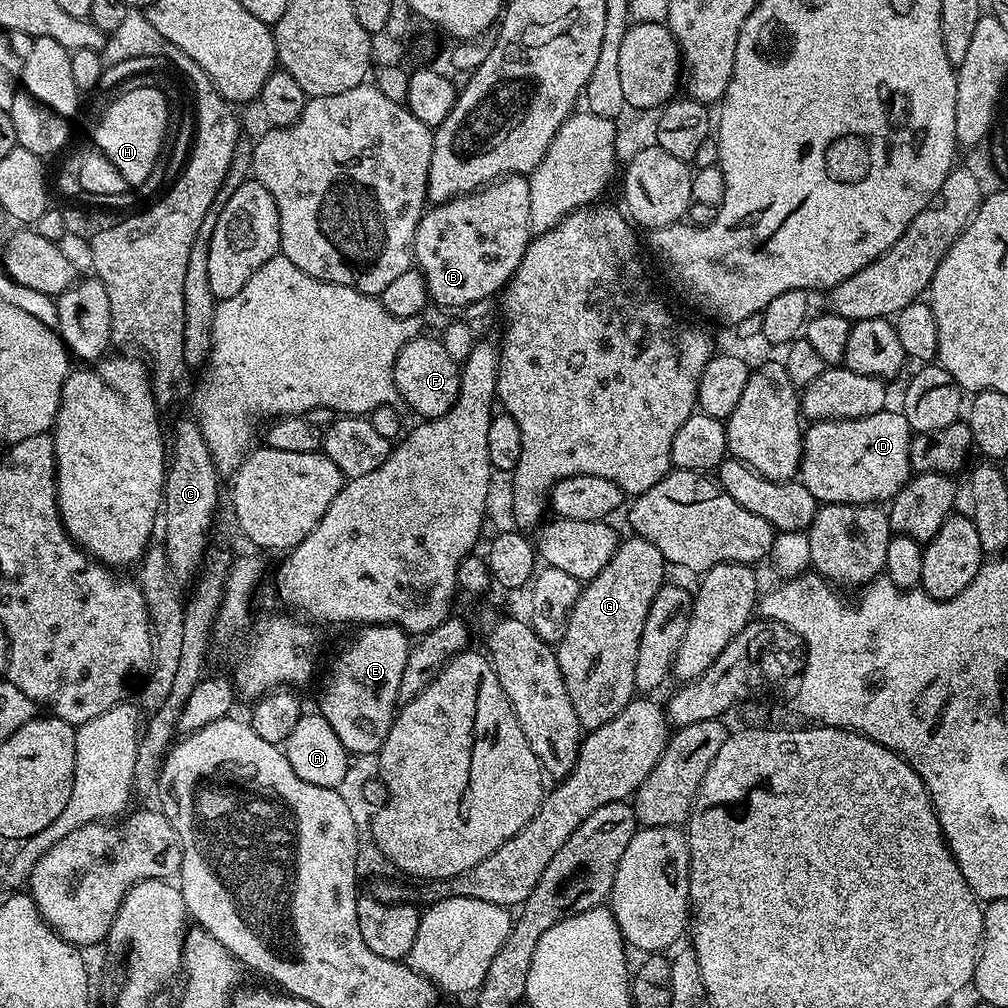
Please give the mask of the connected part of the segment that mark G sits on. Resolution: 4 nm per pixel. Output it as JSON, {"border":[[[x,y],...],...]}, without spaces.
{"border":[[[632,534],[629,540],[621,539],[616,545],[612,561],[593,580],[581,587],[580,596],[574,602],[568,616],[566,634],[555,645],[558,666],[564,675],[570,702],[574,702],[574,714],[578,714],[581,729],[591,730],[610,722],[637,695],[634,682],[634,666],[638,662],[638,642],[642,638],[642,626],[646,626],[646,614],[650,614],[650,602],[654,594],[666,583],[666,561],[662,550],[642,537]]]}

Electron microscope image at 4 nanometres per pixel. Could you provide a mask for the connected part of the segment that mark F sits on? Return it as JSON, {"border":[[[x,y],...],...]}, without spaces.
{"border":[[[435,335],[415,336],[410,342],[406,342],[406,346],[402,346],[402,350],[394,362],[396,395],[401,401],[405,400],[420,415],[420,418],[433,420],[446,414],[450,410],[450,406],[454,406],[460,389],[460,370],[461,365],[454,358],[450,358],[450,354],[446,354],[446,346],[442,346],[442,342]]]}

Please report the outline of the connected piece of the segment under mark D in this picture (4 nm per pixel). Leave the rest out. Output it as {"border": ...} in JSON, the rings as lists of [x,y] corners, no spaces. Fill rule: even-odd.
{"border":[[[885,410],[878,414],[870,414],[863,416],[857,420],[818,420],[809,423],[803,429],[804,433],[804,449],[802,450],[802,458],[800,459],[800,470],[798,479],[801,484],[806,486],[806,490],[810,490],[810,494],[814,494],[814,498],[820,504],[880,504],[881,502],[890,502],[898,494],[898,490],[902,490],[902,486],[906,486],[906,482],[912,479],[914,473],[910,466],[910,442],[914,435],[912,427],[906,422],[903,411]]]}

